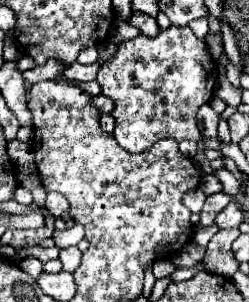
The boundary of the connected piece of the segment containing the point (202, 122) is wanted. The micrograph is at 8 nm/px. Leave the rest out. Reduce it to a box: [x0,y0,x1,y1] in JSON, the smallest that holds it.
[198,103,220,137]

